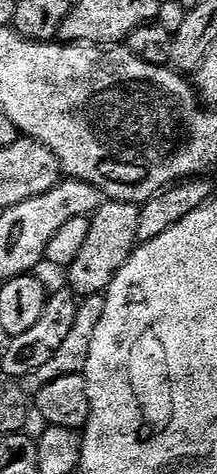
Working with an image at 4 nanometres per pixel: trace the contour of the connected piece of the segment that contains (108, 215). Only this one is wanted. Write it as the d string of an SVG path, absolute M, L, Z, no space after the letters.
M104 201L99 204L91 216L92 224L90 233L86 236L86 242L78 257L66 268L68 275L67 286L77 296L104 295L108 286L114 281L114 277L126 265L126 261L136 250L138 244L138 217L140 207L134 203L114 203Z

